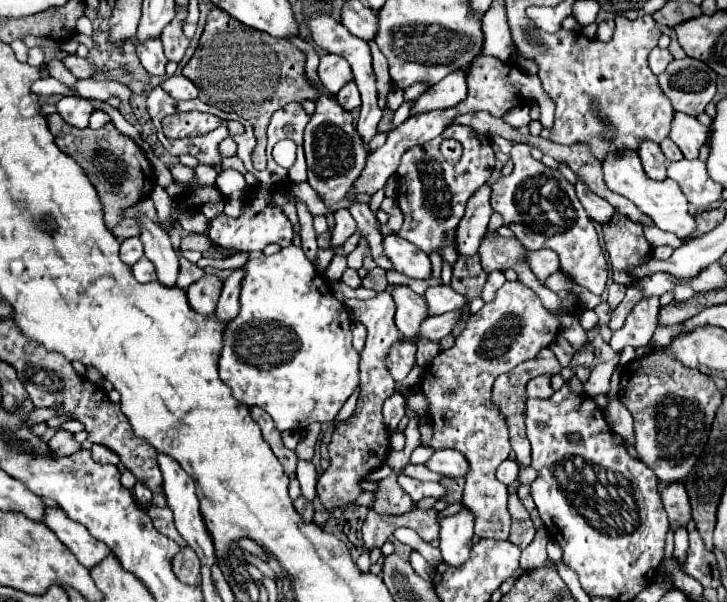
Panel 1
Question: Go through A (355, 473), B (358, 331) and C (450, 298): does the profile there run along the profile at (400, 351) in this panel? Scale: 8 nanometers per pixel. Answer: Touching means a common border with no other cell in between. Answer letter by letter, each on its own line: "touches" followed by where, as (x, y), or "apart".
A: touches (386, 357)
B: apart
C: apart

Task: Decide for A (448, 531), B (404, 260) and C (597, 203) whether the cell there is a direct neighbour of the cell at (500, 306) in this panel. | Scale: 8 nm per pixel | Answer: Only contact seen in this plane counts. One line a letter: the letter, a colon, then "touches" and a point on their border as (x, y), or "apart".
A: touches (473, 516)
B: apart
C: apart

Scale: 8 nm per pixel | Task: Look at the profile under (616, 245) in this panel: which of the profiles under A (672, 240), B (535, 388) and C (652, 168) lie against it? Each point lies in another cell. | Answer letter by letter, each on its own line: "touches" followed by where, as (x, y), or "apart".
A: touches (646, 238)
B: apart
C: apart

